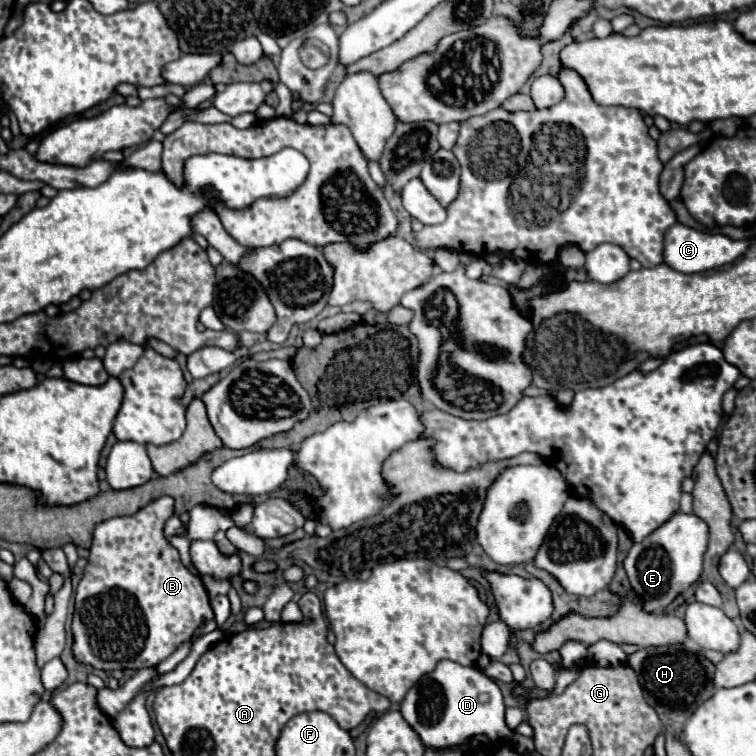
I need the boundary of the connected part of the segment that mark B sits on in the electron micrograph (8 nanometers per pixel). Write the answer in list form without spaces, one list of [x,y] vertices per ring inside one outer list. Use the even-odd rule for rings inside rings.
[[[162,496],[134,516],[110,518],[96,526],[88,566],[76,590],[72,652],[78,662],[90,664],[98,670],[152,668],[166,660],[182,642],[190,640],[198,626],[214,618],[202,578],[182,566],[178,550],[172,548],[162,534],[166,518],[172,516],[172,508],[174,500],[170,496]]]

